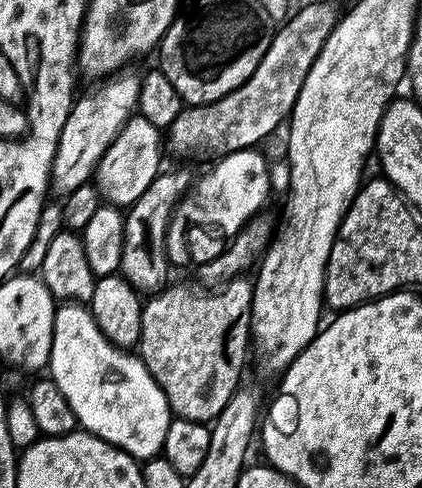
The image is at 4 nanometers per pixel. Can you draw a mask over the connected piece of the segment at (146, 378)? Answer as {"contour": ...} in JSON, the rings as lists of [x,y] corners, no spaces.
{"contour":[[[62,302],[54,309],[54,342],[52,344],[52,354],[50,355],[50,362],[48,365],[49,379],[53,380],[59,390],[67,399],[68,405],[75,412],[77,423],[81,425],[87,432],[91,432],[94,436],[99,436],[102,440],[107,440],[109,444],[114,444],[117,448],[122,448],[129,456],[133,456],[139,462],[153,460],[162,452],[164,440],[168,438],[168,426],[172,419],[170,411],[170,403],[164,394],[164,390],[160,390],[160,386],[156,382],[156,378],[152,378],[152,374],[146,368],[145,362],[142,361],[141,356],[135,354],[133,351],[118,347],[109,340],[108,337],[101,332],[100,326],[97,324],[96,318],[93,316],[91,310],[85,303],[82,302]]]}

